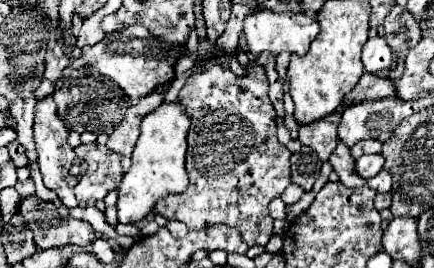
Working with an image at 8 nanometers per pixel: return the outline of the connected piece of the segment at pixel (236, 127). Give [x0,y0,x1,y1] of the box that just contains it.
[156,65,290,247]

